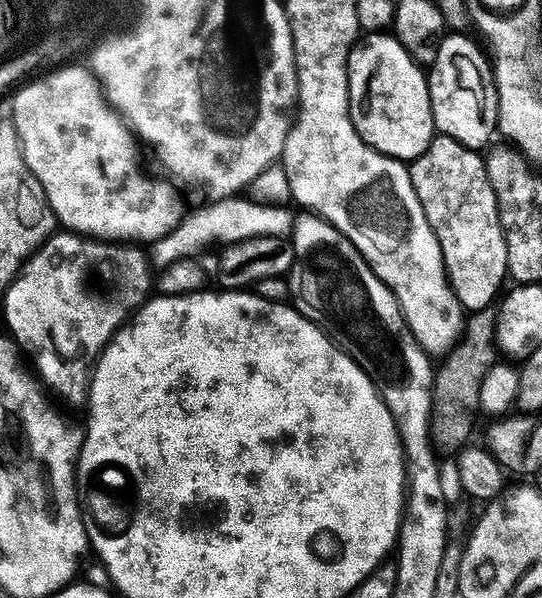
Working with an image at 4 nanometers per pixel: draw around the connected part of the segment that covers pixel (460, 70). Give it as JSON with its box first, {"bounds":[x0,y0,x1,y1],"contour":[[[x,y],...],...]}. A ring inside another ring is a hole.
{"bounds":[427,35,500,150],"contour":[[[445,35],[436,46],[436,57],[430,65],[427,77],[430,106],[432,107],[432,122],[435,131],[439,135],[449,136],[458,142],[462,142],[462,146],[467,148],[484,150],[489,147],[488,139],[492,135],[494,137],[497,135],[500,119],[498,118],[496,78],[492,74],[492,65],[485,49],[481,45],[480,48],[468,36]]]}

